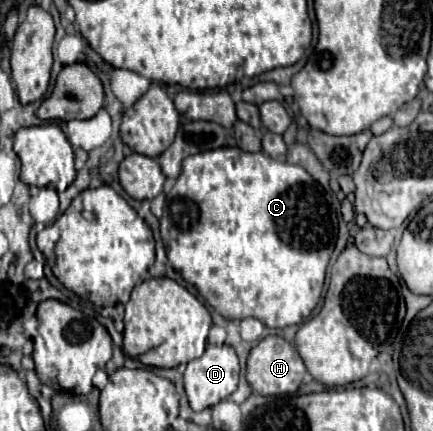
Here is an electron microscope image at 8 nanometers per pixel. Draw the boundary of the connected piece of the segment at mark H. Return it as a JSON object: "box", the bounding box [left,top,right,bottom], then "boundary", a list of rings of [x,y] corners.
{"box":[246,335,306,395],"boundary":[[[278,335],[264,337],[248,355],[246,361],[246,381],[258,395],[282,395],[282,393],[296,393],[302,377],[306,375],[306,365],[300,359],[298,351],[292,343]]]}

